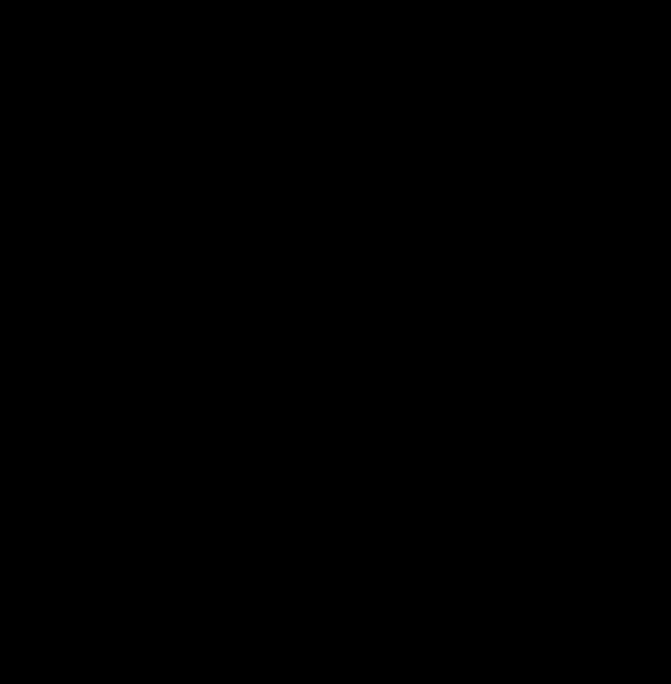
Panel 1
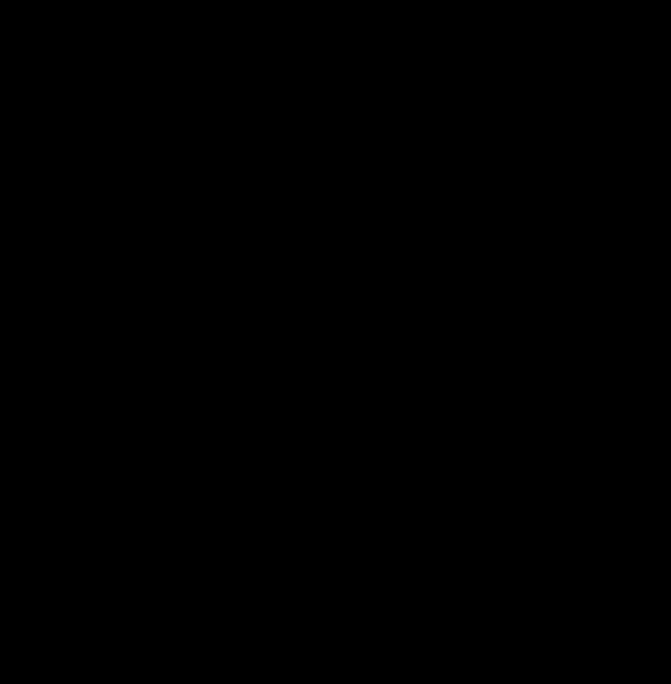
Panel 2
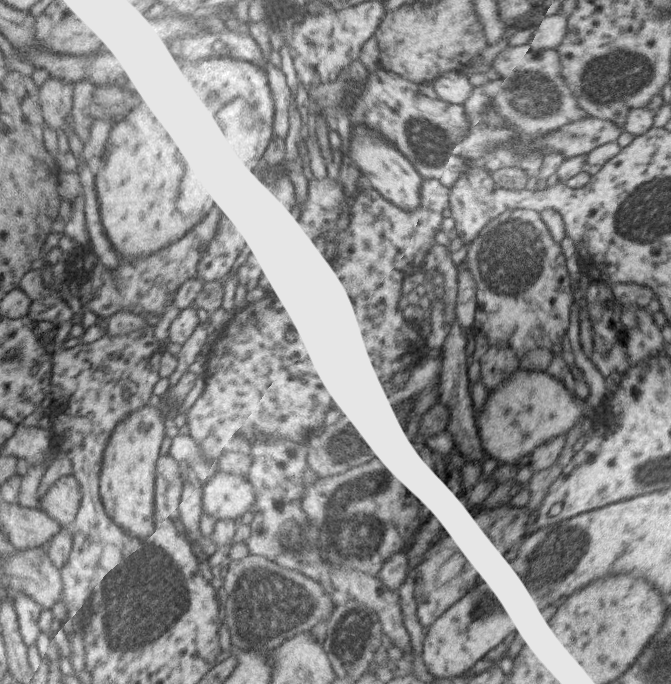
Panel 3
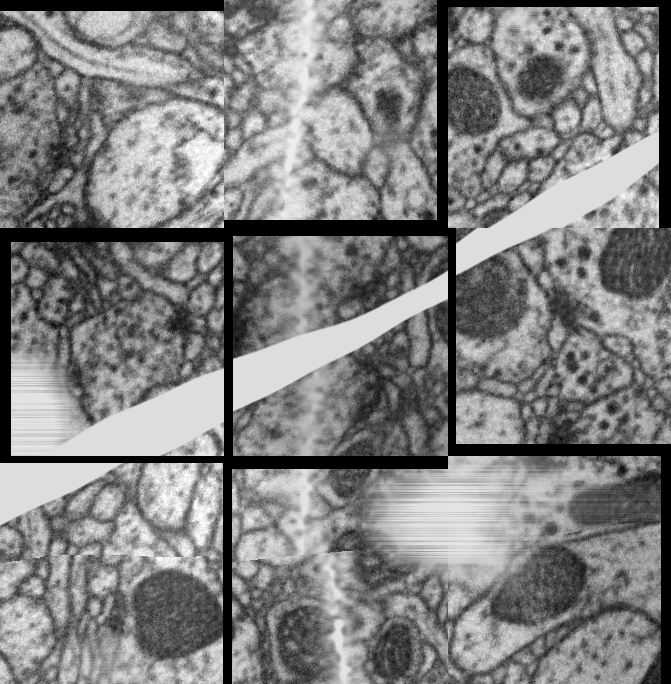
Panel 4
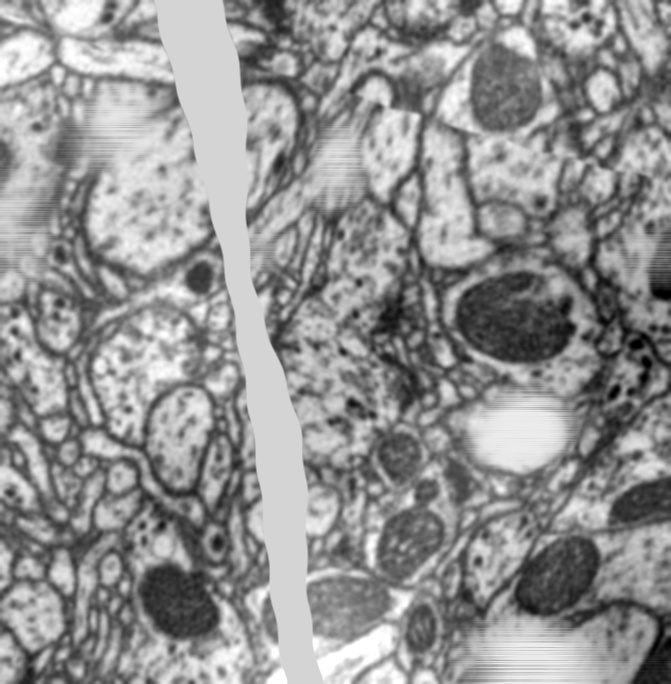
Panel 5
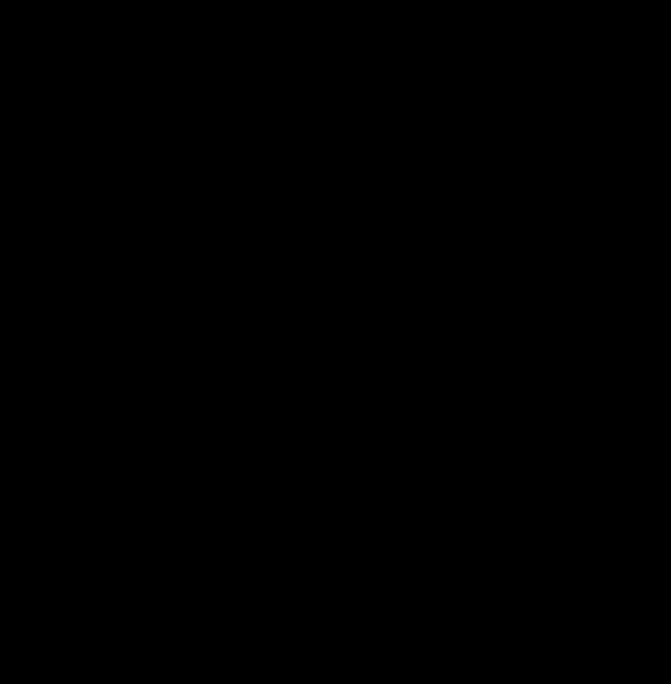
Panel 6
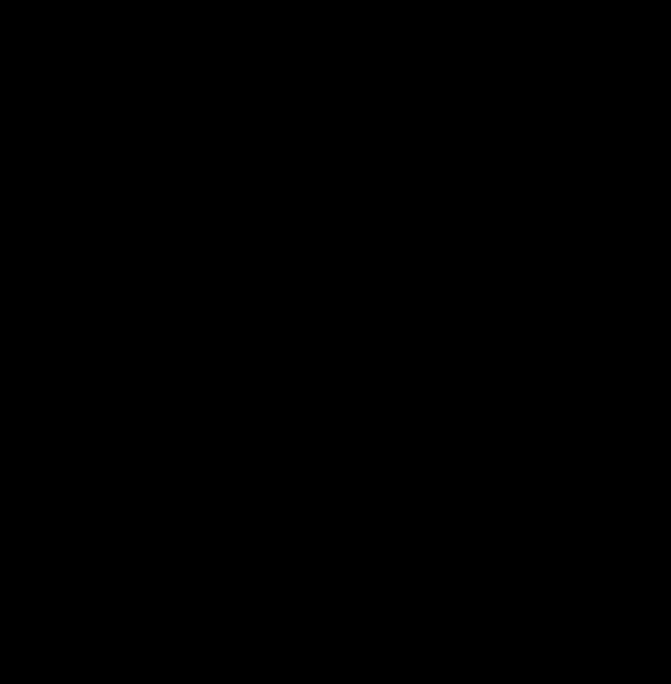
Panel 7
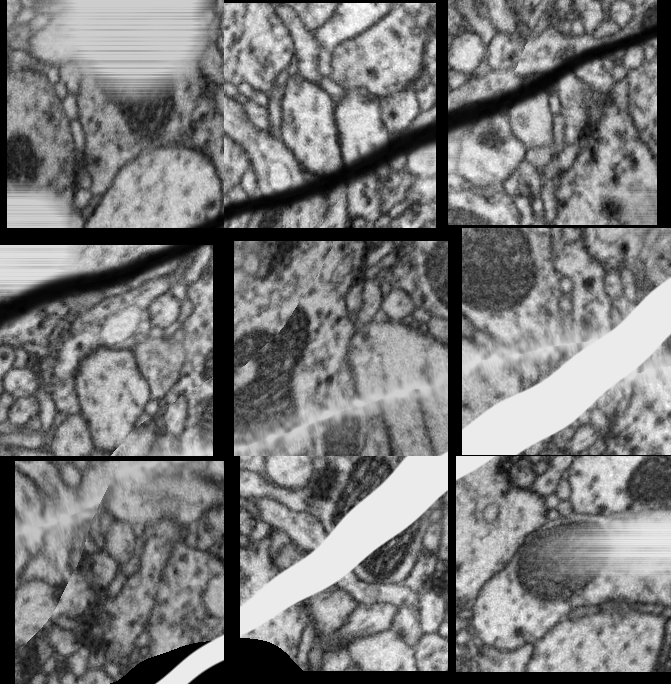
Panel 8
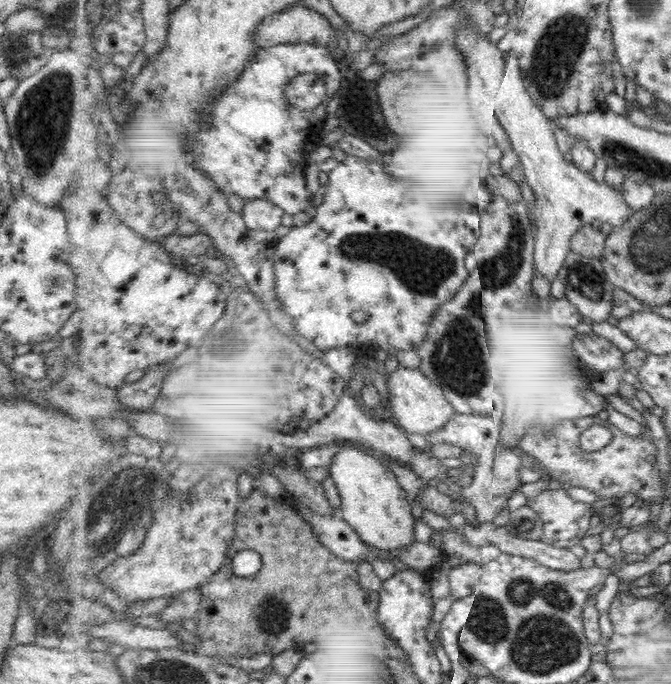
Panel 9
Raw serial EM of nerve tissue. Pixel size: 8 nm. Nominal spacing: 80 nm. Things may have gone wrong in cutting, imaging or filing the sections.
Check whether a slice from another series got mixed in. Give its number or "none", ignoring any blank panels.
9

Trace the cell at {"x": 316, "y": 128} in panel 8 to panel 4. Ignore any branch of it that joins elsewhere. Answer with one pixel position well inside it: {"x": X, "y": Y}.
{"x": 333, "y": 122}

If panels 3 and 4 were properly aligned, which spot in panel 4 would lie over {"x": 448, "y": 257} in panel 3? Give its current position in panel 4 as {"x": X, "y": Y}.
{"x": 392, "y": 285}

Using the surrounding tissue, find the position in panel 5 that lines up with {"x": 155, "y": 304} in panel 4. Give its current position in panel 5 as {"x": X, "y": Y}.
{"x": 168, "y": 320}

